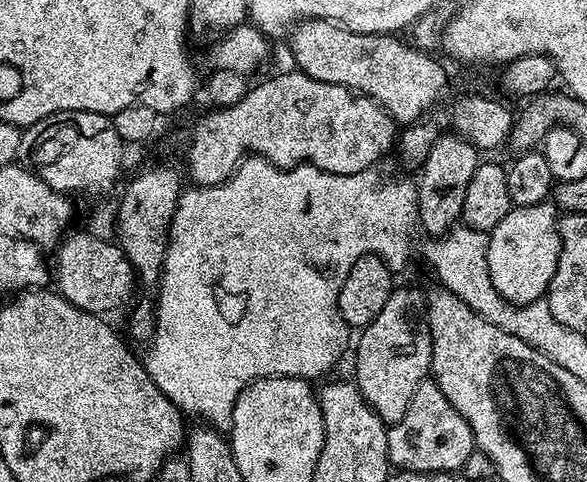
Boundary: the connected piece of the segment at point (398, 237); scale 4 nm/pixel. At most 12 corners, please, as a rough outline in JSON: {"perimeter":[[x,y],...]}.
{"perimeter":[[248,155],[180,195],[145,367],[230,429],[323,376],[416,181]]}

